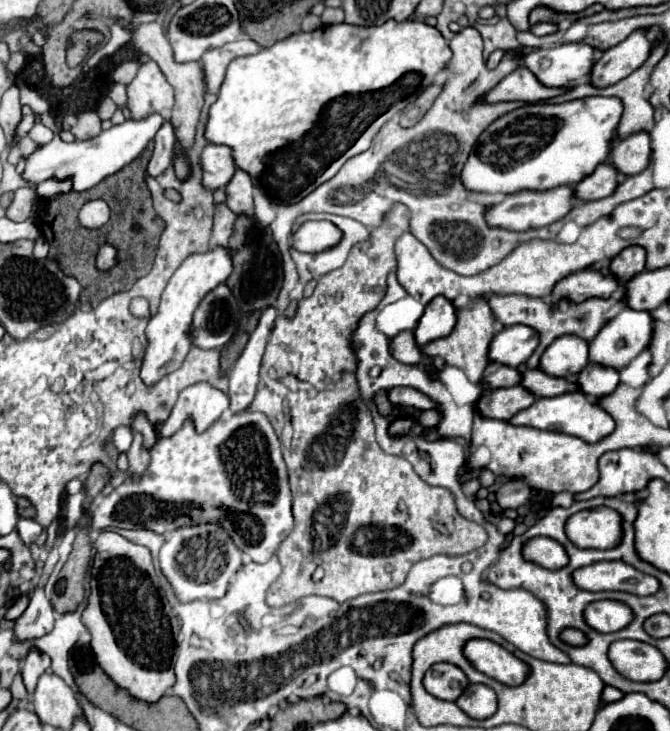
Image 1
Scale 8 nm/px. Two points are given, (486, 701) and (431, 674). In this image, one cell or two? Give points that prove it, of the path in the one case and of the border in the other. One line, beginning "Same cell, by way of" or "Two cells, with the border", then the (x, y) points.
Two cells, with the border (456, 702), (462, 696), (462, 693), (464, 693), (464, 691), (468, 688), (468, 685), (471, 682)

